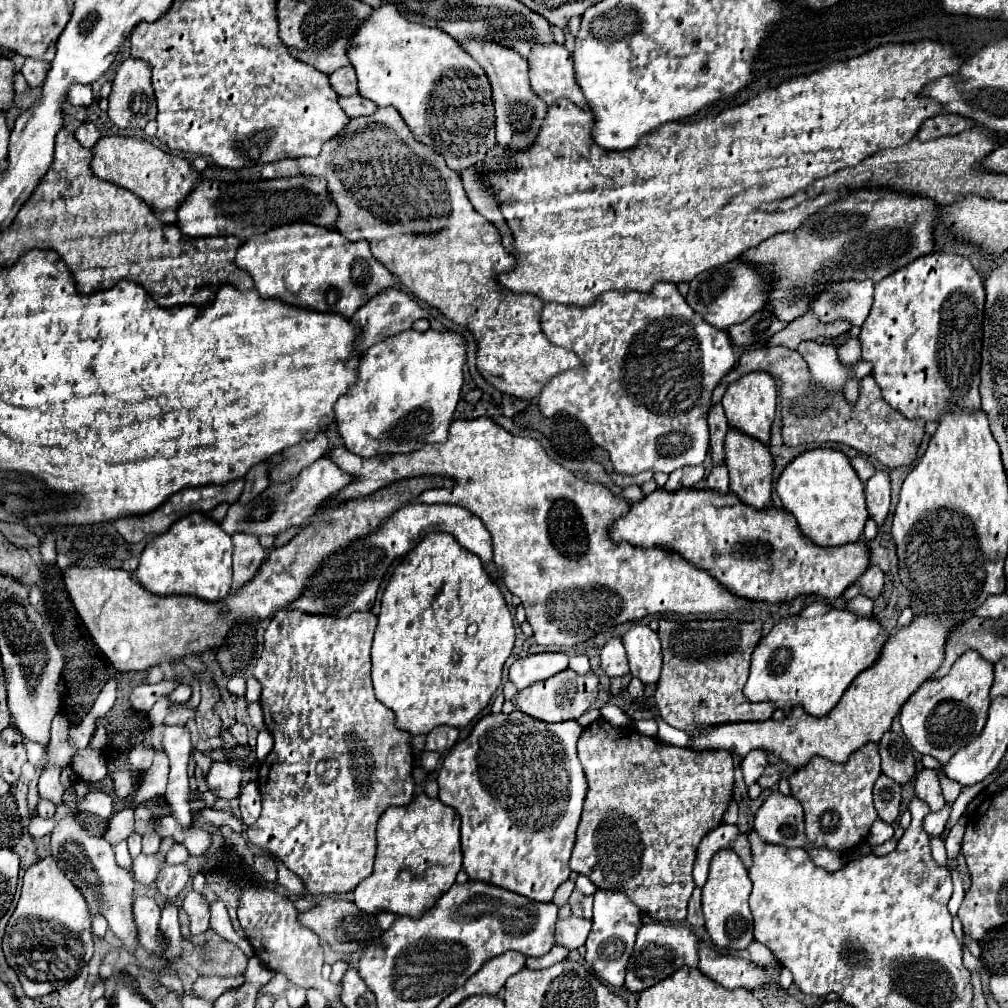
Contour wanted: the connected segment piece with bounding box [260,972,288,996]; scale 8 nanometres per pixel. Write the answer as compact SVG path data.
M276 972L276 974L274 974L274 978L268 982L268 986L260 988L260 992L264 992L264 994L274 994L274 996L280 996L280 994L284 994L286 986L288 986L288 980L286 980L286 976L282 976L280 972Z

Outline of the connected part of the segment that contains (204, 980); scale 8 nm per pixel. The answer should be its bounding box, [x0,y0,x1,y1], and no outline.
[194,974,244,1000]

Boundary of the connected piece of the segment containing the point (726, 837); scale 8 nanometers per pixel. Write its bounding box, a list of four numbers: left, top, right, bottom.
[692,824,738,888]

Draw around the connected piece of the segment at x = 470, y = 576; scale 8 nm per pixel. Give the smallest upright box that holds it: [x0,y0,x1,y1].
[372,532,514,734]

